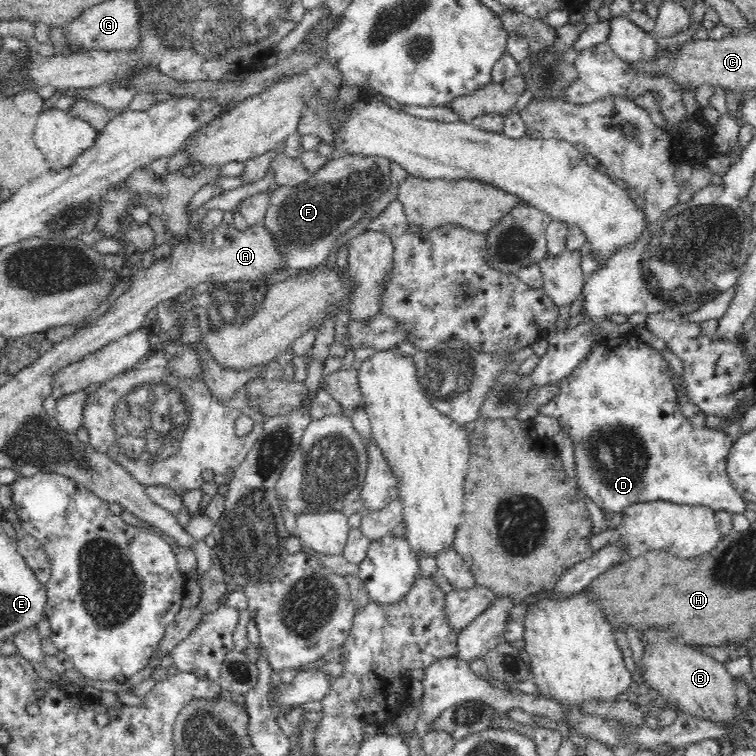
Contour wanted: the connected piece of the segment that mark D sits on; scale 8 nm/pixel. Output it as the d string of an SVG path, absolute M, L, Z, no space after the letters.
M632 332L624 333L624 336L616 338L601 339L598 346L585 358L574 372L560 381L558 393L550 400L552 406L542 406L539 414L548 415L556 418L564 430L568 430L568 436L572 438L574 447L574 458L576 462L575 482L580 486L582 495L588 496L598 507L604 508L611 513L623 513L630 506L642 504L644 502L667 501L680 505L700 505L712 508L714 511L725 511L732 514L742 514L747 510L747 502L741 498L740 494L734 489L732 481L728 475L727 462L728 455L734 440L728 436L728 433L719 428L719 425L712 429L704 426L694 428L680 410L678 396L675 387L676 377L670 364L664 360L664 356L658 352L658 349L650 347L637 336L632 336Z

